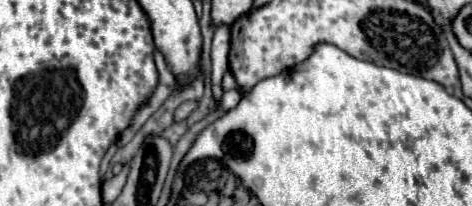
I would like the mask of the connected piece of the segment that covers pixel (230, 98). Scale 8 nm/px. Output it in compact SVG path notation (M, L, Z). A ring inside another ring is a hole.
M227 90L227 92L223 92L223 96L217 100L217 106L219 106L221 110L231 110L231 108L237 106L239 98L241 98L239 90Z

